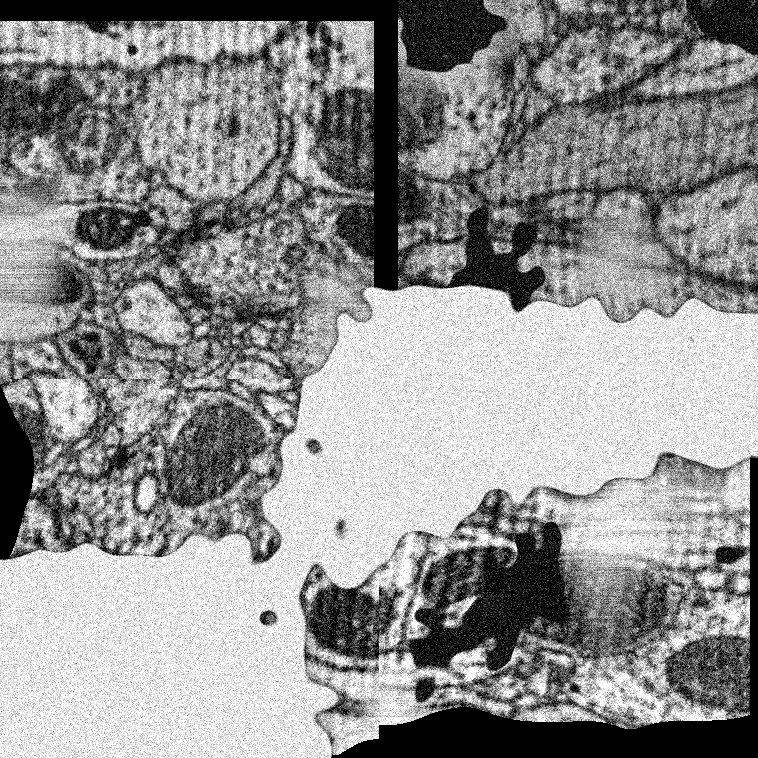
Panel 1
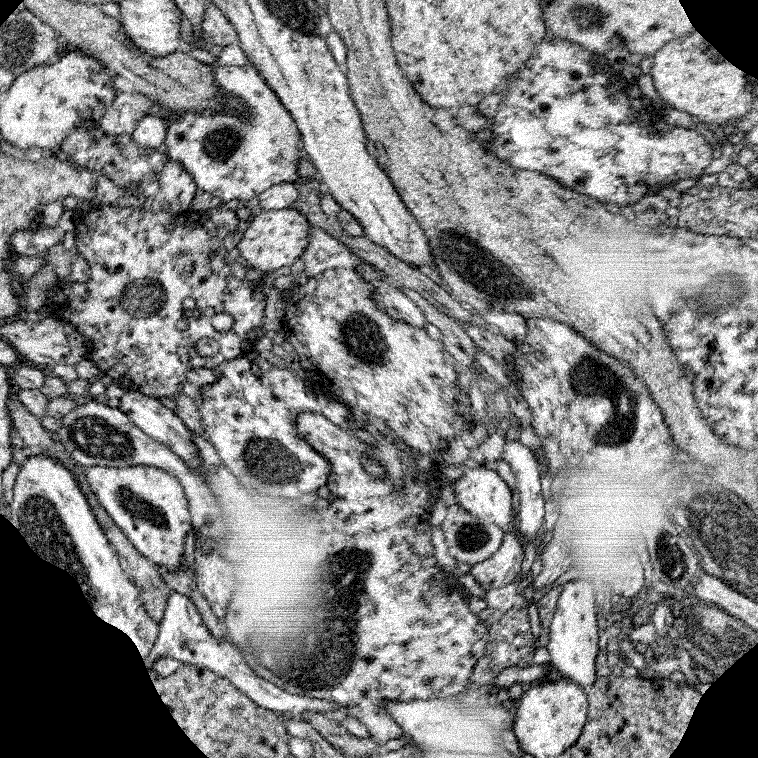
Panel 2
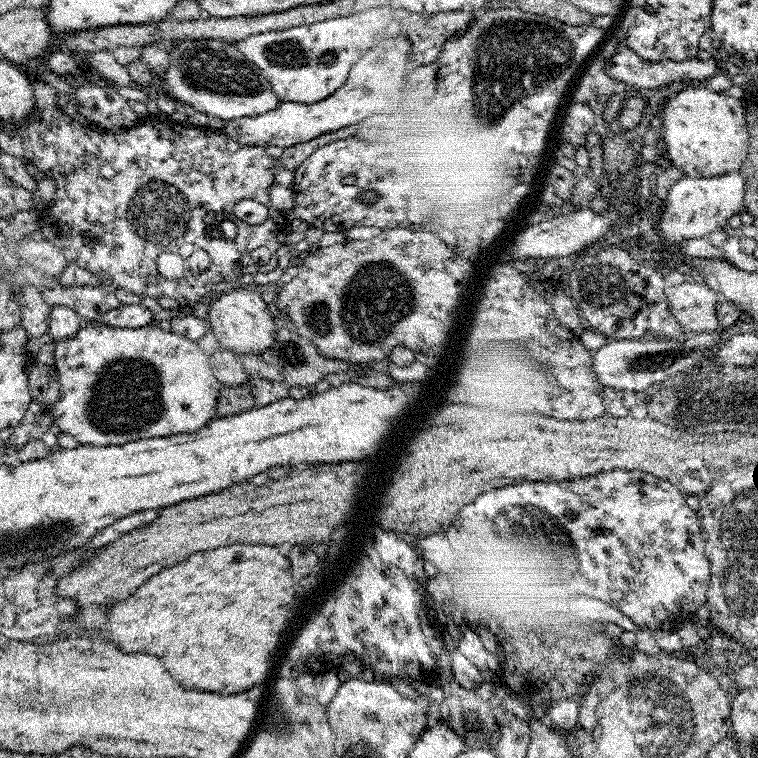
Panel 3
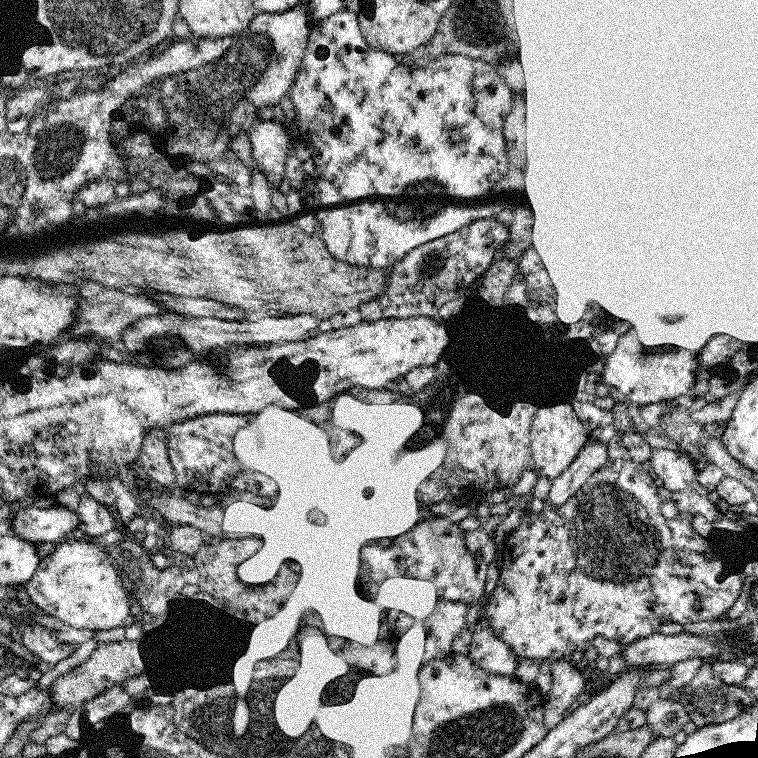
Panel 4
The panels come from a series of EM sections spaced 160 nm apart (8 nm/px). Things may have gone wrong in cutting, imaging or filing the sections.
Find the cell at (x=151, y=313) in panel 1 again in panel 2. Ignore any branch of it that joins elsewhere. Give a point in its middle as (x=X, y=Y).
(x=246, y=153)

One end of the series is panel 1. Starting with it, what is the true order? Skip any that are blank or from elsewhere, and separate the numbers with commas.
1, 4, 3, 2

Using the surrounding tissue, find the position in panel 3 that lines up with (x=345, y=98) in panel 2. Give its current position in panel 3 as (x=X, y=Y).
(x=194, y=491)

